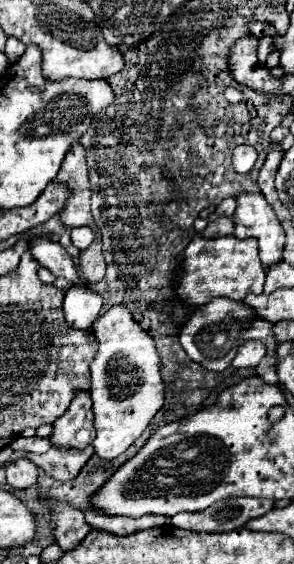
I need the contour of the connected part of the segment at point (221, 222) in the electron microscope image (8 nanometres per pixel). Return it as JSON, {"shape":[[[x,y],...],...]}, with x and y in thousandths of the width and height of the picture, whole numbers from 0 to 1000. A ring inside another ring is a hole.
{"shape":[[[741,385],[701,399],[701,406],[680,413],[694,424],[735,424],[735,420],[769,420],[796,413],[796,395],[782,385]]]}

